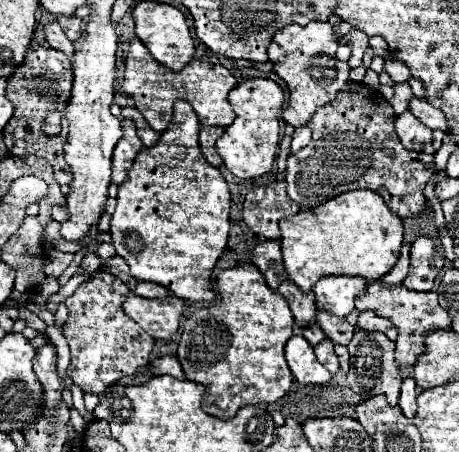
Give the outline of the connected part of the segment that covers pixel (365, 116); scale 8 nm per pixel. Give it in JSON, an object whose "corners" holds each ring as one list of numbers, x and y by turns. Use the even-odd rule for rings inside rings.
{"corners":[[348,82,328,106,320,106,308,120,308,128,312,130,310,144,288,156,284,172,288,196,302,208,312,208,344,192,368,188,380,194,398,218,422,214,426,204,422,192,434,174,434,156,406,150,394,132,394,118,392,106,380,92,358,82],[380,144,392,148,394,156,382,154]]}

